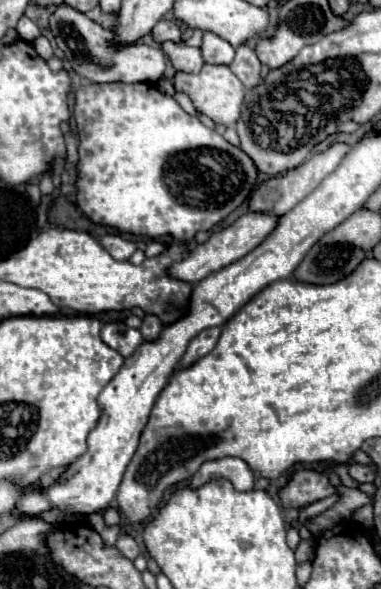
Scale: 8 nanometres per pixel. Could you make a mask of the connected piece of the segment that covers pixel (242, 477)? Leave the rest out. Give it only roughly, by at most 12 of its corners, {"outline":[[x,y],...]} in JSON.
{"outline":[[224,457],[202,463],[192,487],[230,479],[238,491],[254,487],[246,461]]}

